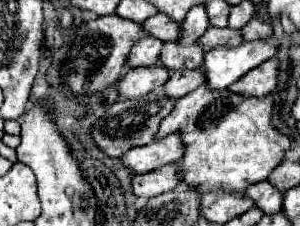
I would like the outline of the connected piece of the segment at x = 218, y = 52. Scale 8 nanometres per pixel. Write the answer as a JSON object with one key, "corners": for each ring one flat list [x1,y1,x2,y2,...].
{"corners":[[265,37,259,41,247,41,239,47,219,47,209,49,205,53,205,81,209,81,211,89,227,89,231,83,235,83,239,77,243,77,247,71,255,69,263,61,277,55,277,41,275,37]]}

